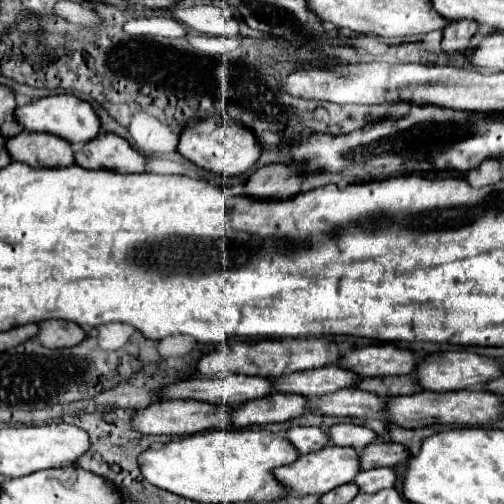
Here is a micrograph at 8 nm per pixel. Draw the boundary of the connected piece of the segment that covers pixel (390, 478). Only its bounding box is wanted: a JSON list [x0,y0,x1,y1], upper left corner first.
[354,467,396,493]

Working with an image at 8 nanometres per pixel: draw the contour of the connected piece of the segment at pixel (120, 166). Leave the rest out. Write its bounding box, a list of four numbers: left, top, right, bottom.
[74,131,146,173]

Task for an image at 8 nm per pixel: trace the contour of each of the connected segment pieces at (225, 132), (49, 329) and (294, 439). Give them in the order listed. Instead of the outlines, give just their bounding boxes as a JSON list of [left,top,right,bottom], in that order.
[[178,117,262,177],[36,319,86,349],[286,427,330,453]]

